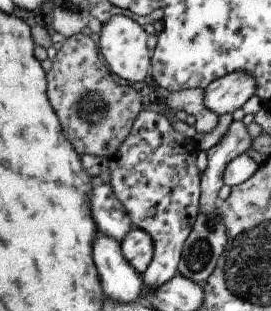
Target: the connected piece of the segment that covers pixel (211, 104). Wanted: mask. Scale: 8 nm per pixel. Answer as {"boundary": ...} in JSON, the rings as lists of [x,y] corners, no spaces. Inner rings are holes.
{"boundary":[[[231,73],[221,77],[212,83],[209,83],[203,93],[203,105],[207,109],[211,109],[213,113],[217,113],[217,117],[220,117],[224,114],[233,114],[237,109],[242,108],[243,105],[248,101],[250,97],[255,96],[255,79],[247,73]]]}

